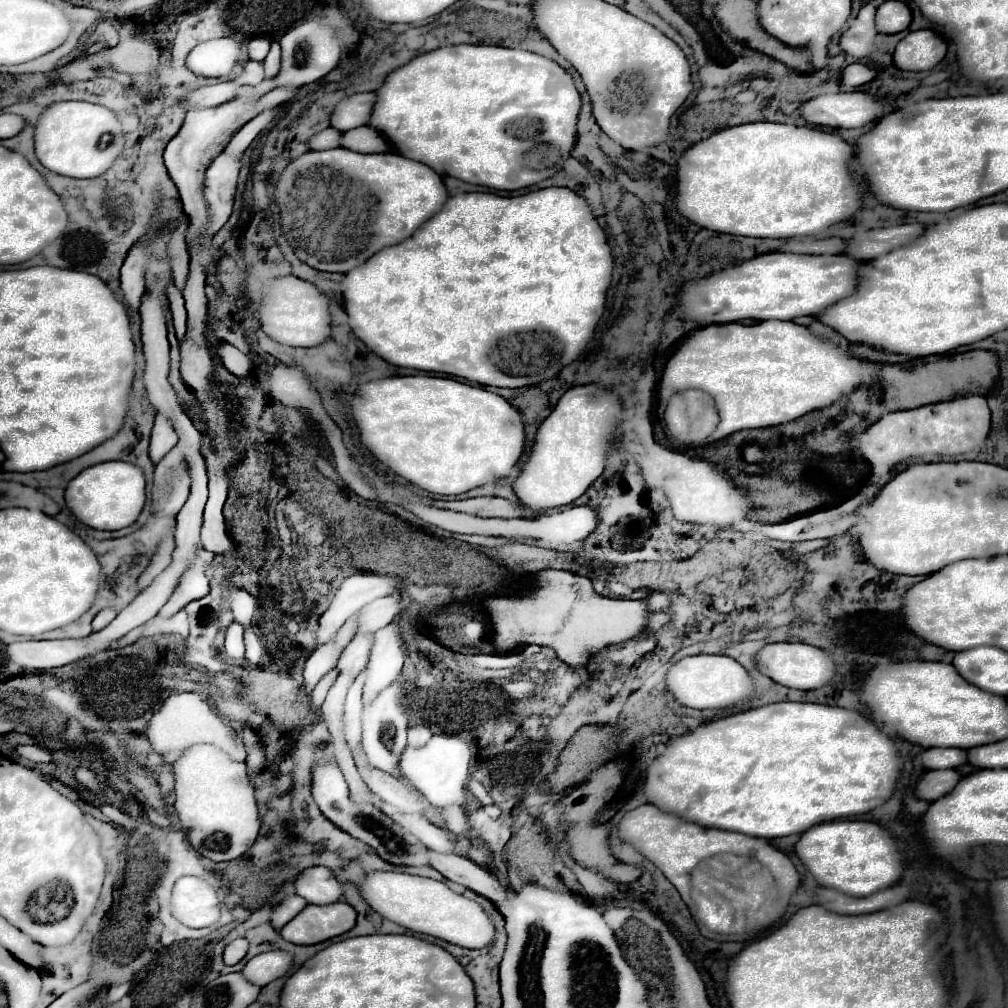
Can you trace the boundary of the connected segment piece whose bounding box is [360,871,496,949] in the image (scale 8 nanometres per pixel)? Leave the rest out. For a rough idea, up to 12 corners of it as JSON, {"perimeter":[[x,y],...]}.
{"perimeter":[[374,871],[360,893],[382,917],[466,949],[496,939],[476,901],[440,881]]}

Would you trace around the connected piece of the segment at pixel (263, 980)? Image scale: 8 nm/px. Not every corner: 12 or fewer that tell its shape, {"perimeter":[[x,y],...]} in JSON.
{"perimeter":[[288,951],[252,957],[242,973],[264,987],[286,975],[294,965]]}

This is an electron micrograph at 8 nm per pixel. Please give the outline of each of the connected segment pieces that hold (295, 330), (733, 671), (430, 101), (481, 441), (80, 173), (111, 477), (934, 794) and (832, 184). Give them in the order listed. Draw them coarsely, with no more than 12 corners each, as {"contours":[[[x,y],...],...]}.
{"contours":[[[294,275],[270,281],[258,321],[270,339],[318,347],[330,299]],[[726,655],[668,669],[678,703],[726,709],[748,699],[752,675]],[[450,45],[392,71],[370,127],[440,175],[558,173],[580,93],[556,61]],[[444,377],[350,401],[360,441],[436,495],[506,477],[522,413]],[[84,101],[38,119],[36,157],[74,179],[106,173],[126,143],[116,113]],[[106,461],[66,487],[86,525],[116,531],[146,505],[146,475]],[[956,769],[928,771],[916,795],[926,801],[946,797],[962,775]],[[746,123],[678,161],[678,211],[790,239],[852,217],[840,135]]]}

